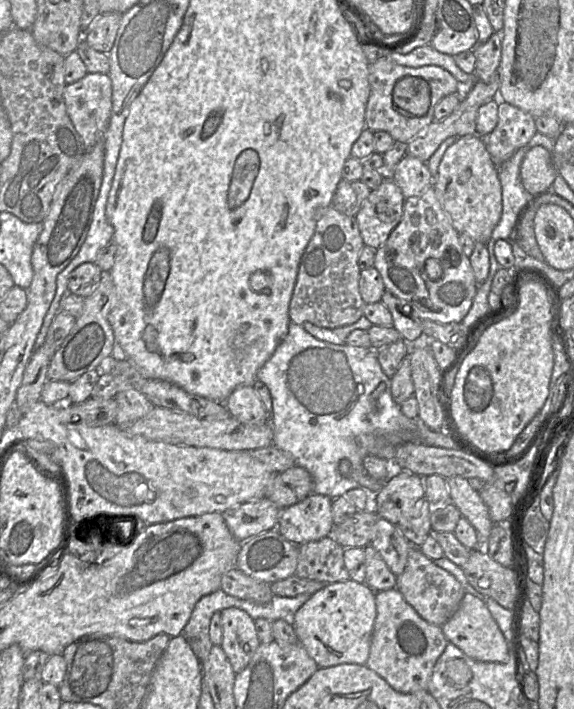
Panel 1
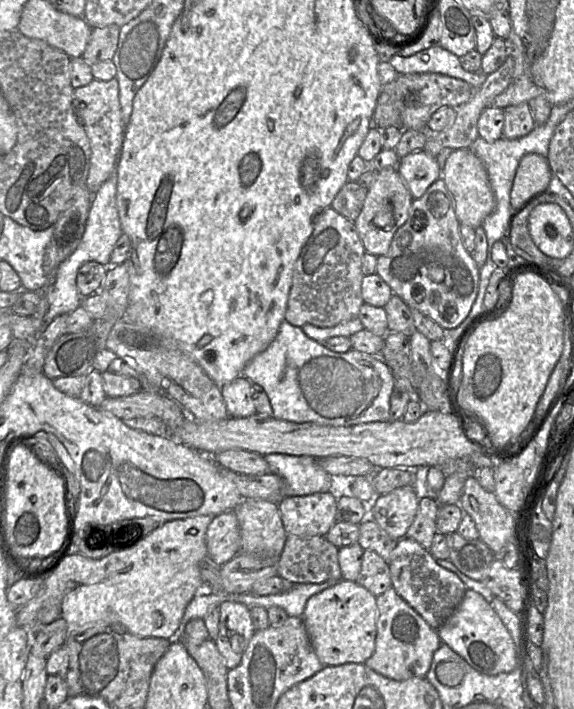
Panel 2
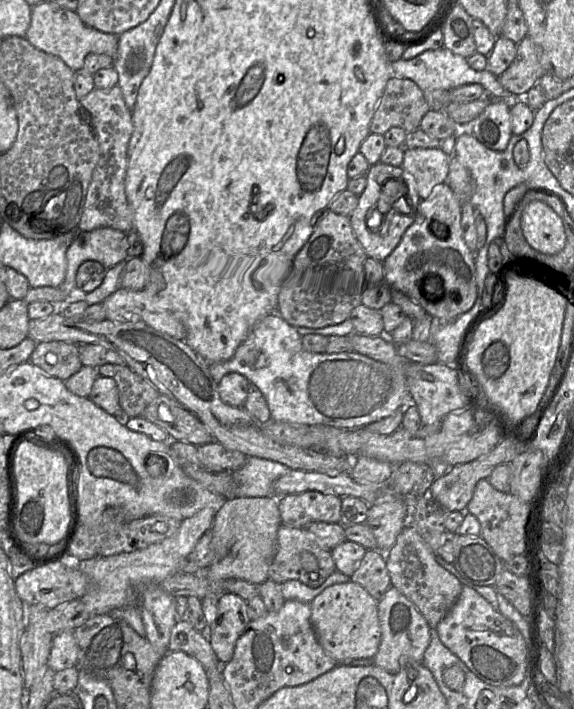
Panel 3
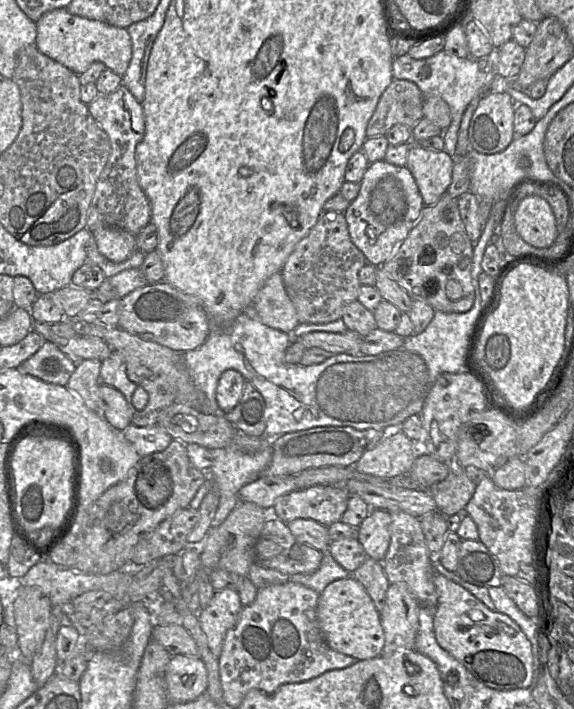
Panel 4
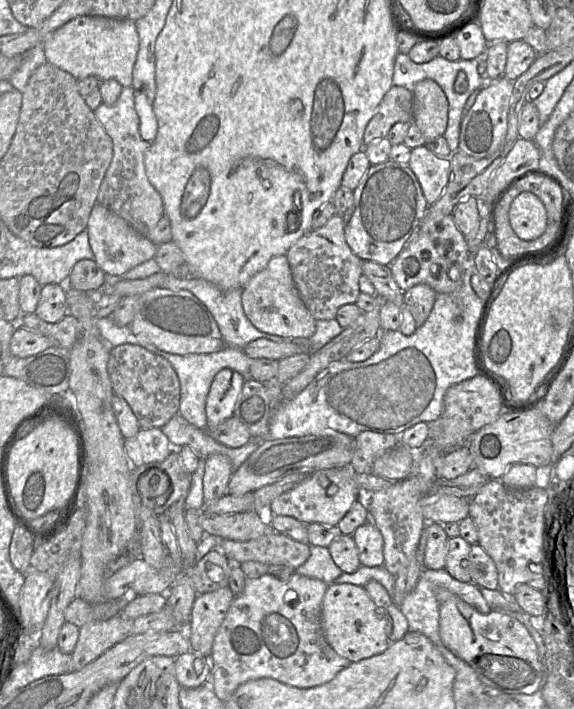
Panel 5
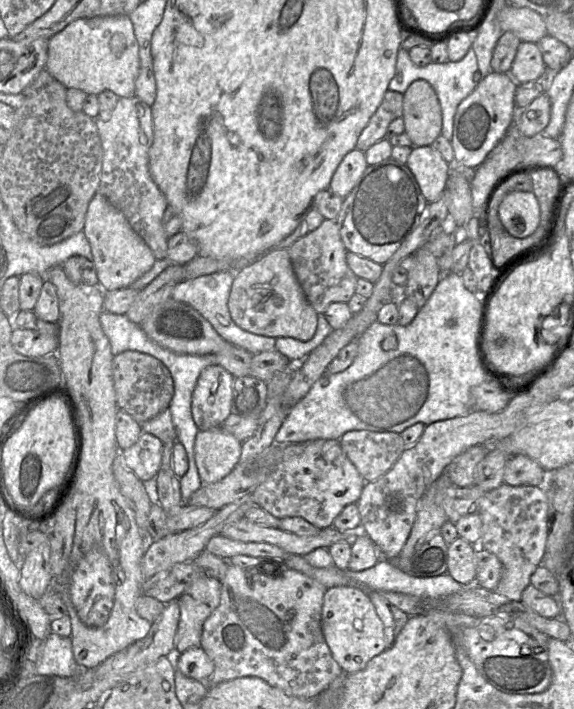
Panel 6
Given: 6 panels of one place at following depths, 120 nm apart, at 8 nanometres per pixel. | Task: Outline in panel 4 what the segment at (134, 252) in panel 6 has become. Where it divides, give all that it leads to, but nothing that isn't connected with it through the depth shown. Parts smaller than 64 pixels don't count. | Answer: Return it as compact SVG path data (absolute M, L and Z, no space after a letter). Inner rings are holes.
M98 228L92 232L92 236L98 251L114 263L126 261L138 249L136 235L120 228Z

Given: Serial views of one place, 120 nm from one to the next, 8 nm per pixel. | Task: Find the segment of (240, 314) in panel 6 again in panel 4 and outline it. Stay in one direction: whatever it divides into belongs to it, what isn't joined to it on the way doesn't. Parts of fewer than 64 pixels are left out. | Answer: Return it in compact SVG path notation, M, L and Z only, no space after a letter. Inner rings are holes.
M281 272L271 275L256 294L252 306L267 326L291 334L300 324Z

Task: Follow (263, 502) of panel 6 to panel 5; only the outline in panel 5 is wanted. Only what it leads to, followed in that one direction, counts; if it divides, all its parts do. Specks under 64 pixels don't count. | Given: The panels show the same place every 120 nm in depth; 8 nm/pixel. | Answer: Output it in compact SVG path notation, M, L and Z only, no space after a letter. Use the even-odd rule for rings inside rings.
M351 467L318 470L305 477L294 488L275 498L268 512L275 516L291 516L304 524L320 523L336 526L360 499L360 489L351 477Z

